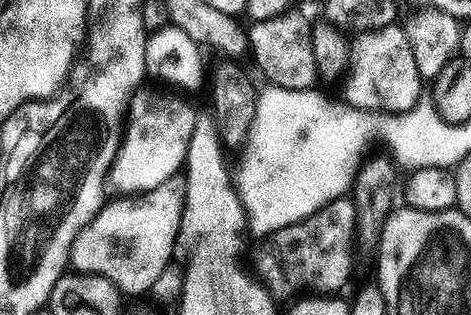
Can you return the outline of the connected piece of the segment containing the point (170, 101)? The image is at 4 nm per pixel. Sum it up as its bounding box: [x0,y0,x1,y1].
[109,88,197,195]

